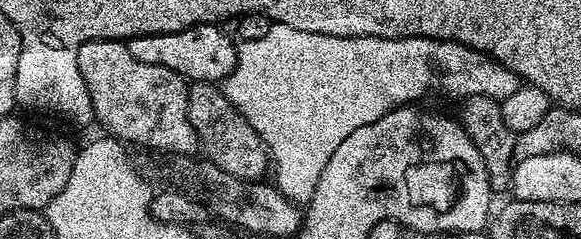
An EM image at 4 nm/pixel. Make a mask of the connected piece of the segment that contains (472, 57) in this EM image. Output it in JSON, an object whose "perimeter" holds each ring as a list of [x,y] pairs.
{"perimeter":[[[269,37],[238,44],[236,67],[222,82],[222,91],[260,136],[270,155],[272,174],[277,174],[275,185],[293,203],[308,204],[315,193],[315,185],[319,185],[319,177],[323,177],[323,169],[327,169],[327,161],[331,161],[331,153],[339,149],[345,138],[351,137],[355,129],[363,129],[363,125],[379,121],[379,117],[391,113],[397,107],[416,104],[416,99],[433,95],[436,91],[450,95],[456,101],[471,97],[491,97],[500,101],[511,97],[511,93],[515,93],[519,86],[516,73],[507,69],[507,65],[483,51],[454,43],[452,39],[365,37],[363,43],[365,49],[357,51],[361,53],[361,59],[355,55],[353,63],[349,61],[351,57],[347,57],[337,65],[315,65],[315,69],[325,71],[312,71],[313,65],[303,59],[293,59],[289,53],[279,55],[277,51],[271,51]]]}

